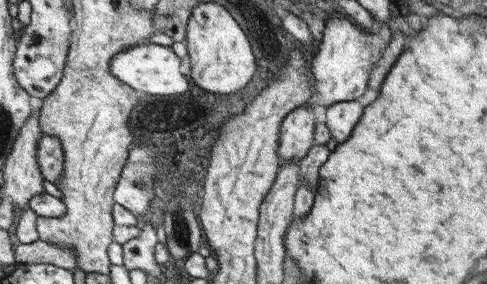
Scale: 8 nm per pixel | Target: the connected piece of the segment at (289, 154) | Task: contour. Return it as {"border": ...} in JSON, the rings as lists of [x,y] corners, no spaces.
{"border":[[[315,106],[300,107],[287,115],[281,125],[280,166],[292,159],[300,162],[313,147],[315,137]]]}

